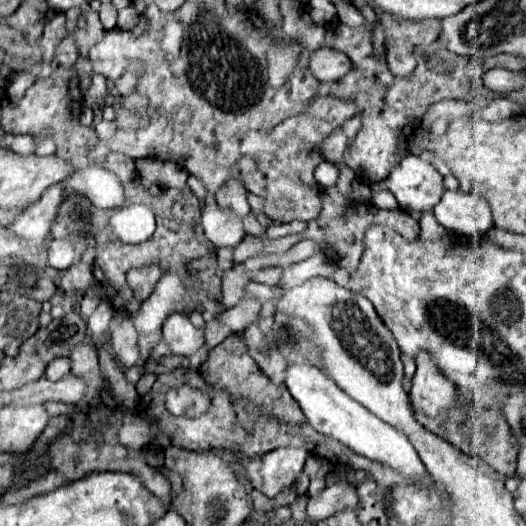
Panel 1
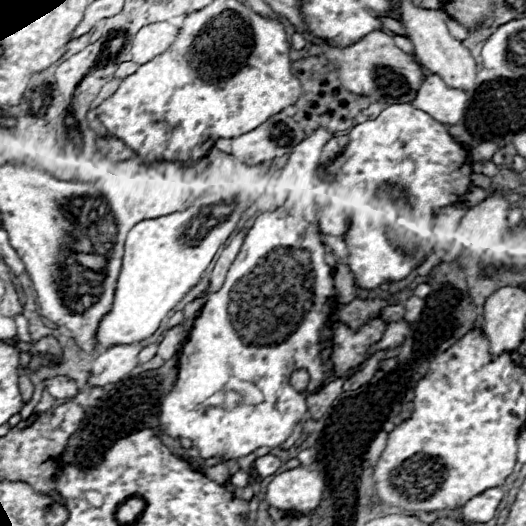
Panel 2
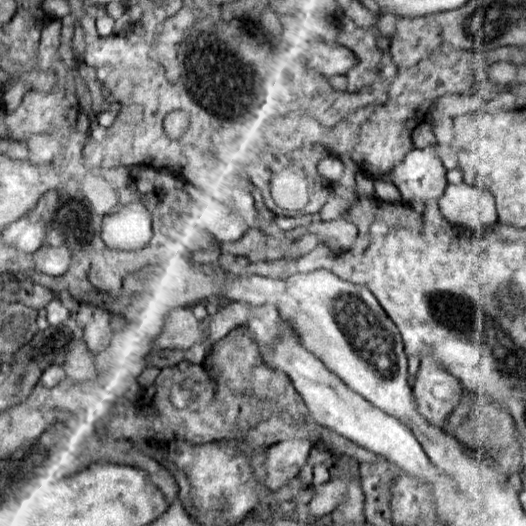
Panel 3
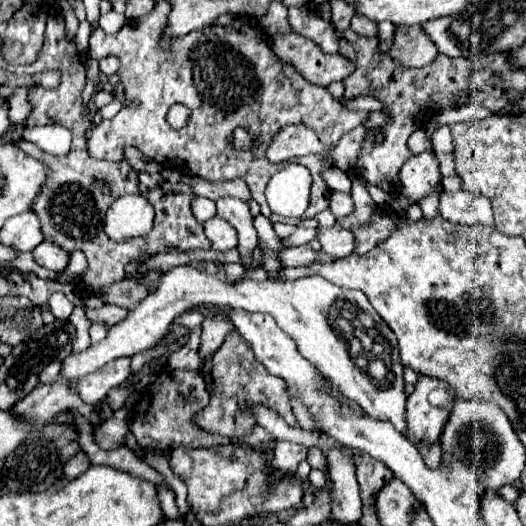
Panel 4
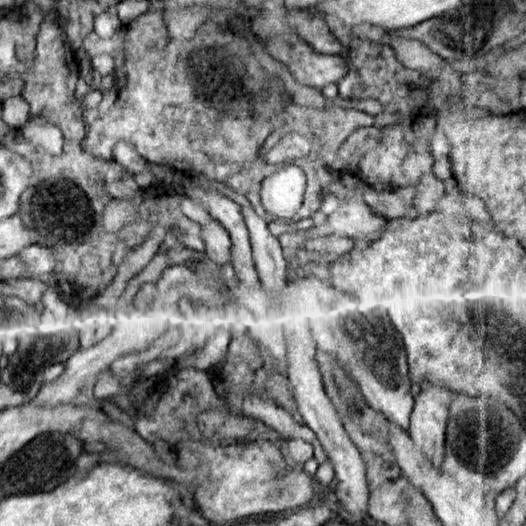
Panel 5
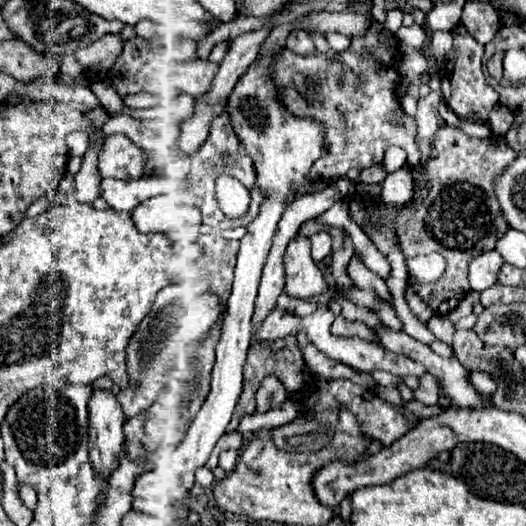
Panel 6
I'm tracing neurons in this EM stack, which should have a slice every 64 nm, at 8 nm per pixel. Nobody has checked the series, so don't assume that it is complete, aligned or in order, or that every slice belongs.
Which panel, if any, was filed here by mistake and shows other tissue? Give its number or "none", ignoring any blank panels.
2

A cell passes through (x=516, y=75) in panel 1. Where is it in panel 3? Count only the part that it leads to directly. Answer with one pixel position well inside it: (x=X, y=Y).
(x=503, y=72)

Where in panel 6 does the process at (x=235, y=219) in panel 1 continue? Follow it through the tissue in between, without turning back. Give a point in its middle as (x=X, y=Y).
(x=303, y=280)

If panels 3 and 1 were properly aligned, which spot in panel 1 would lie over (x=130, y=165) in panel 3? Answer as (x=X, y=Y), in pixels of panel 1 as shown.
(x=134, y=158)

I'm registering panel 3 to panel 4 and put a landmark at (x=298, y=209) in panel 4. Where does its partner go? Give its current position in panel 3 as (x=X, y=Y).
(x=302, y=202)

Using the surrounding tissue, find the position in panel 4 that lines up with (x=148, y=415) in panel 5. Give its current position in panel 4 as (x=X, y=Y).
(x=141, y=416)

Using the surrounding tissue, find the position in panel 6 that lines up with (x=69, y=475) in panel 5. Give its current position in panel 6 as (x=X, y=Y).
(x=463, y=484)

